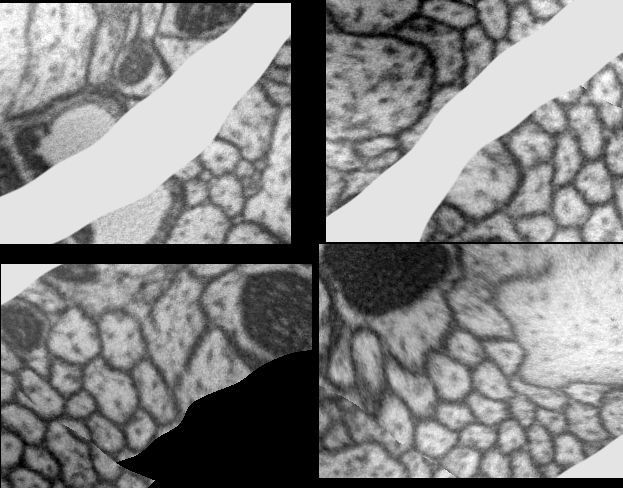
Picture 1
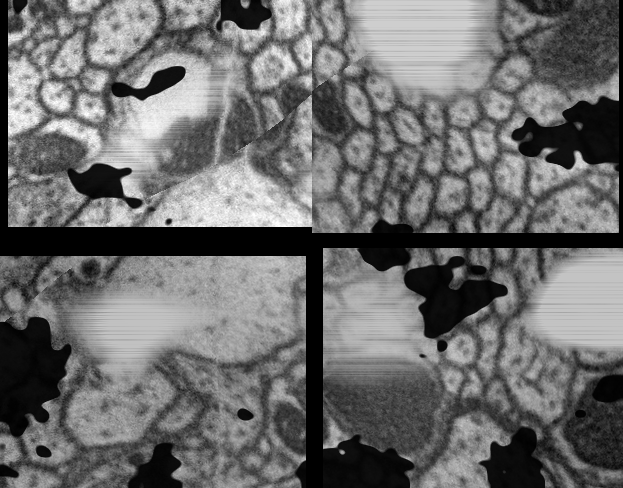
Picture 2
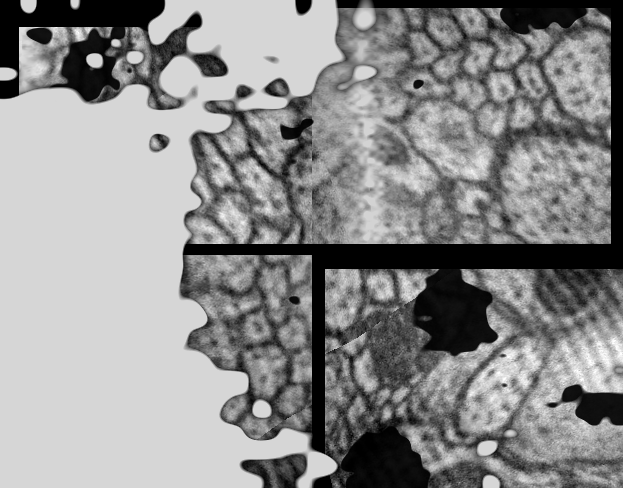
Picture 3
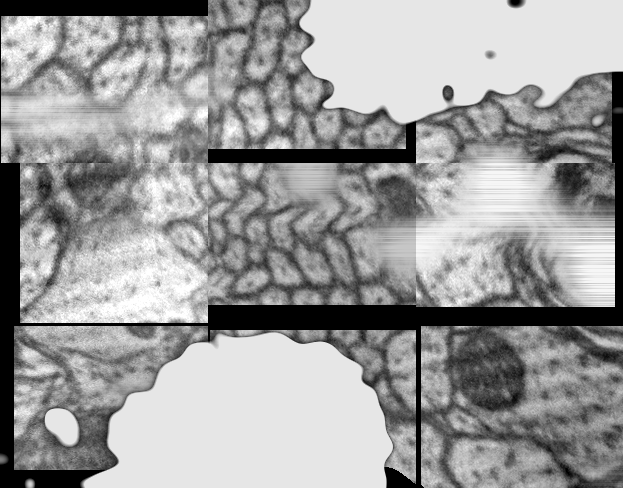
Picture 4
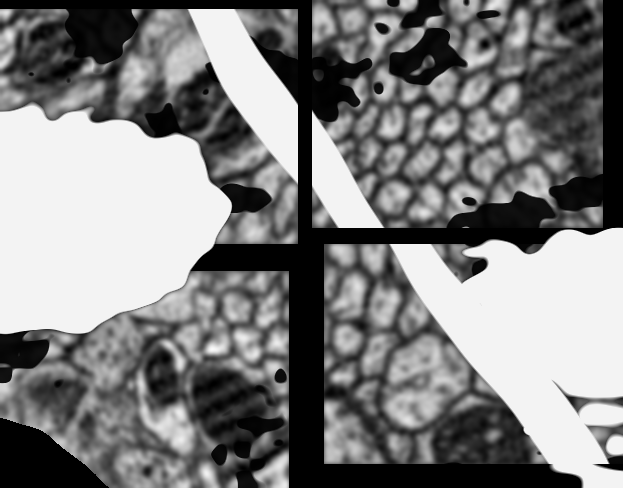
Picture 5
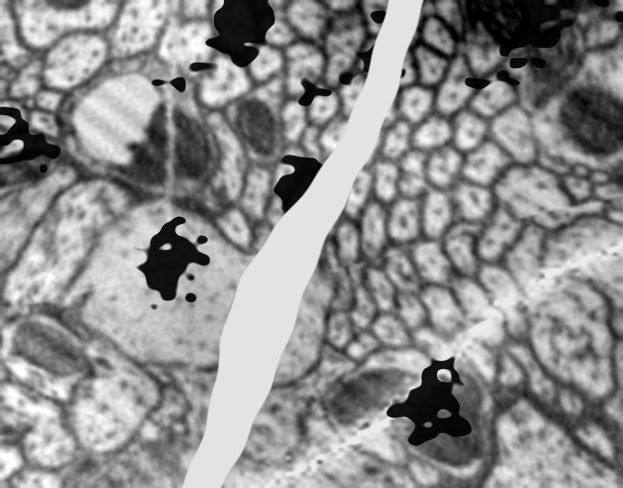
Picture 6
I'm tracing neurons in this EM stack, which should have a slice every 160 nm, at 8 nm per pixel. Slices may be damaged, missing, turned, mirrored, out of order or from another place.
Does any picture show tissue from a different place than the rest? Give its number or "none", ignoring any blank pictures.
none

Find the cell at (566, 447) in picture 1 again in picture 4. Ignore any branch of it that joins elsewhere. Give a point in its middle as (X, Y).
(225, 170)

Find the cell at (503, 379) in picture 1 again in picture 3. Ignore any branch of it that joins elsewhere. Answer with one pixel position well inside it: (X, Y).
(393, 62)

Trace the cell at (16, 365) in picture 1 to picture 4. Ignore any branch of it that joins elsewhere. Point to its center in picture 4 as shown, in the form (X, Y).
(234, 141)

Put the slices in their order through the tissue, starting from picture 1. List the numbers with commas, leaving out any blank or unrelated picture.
1, 6, 2, 5, 3, 4

